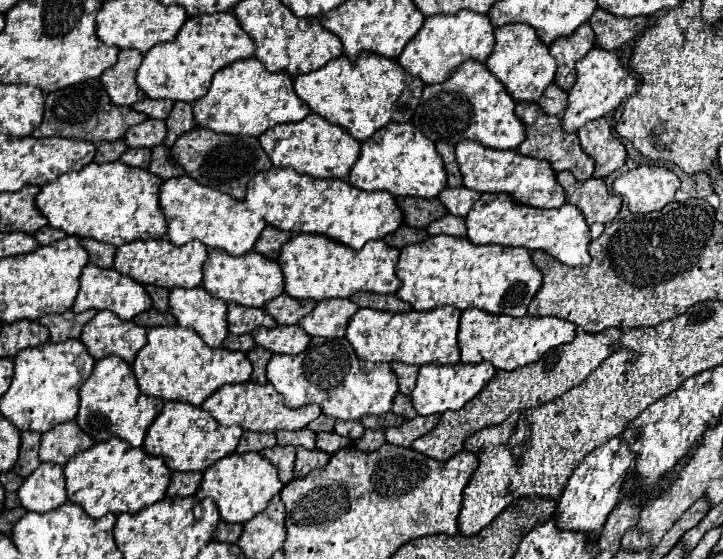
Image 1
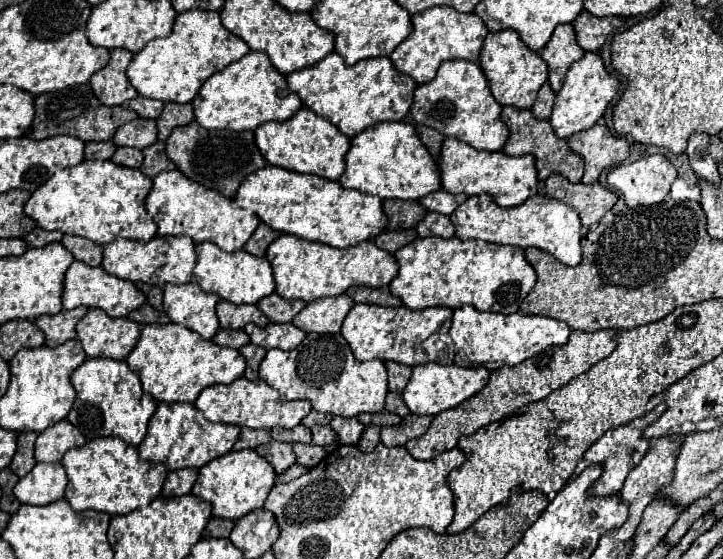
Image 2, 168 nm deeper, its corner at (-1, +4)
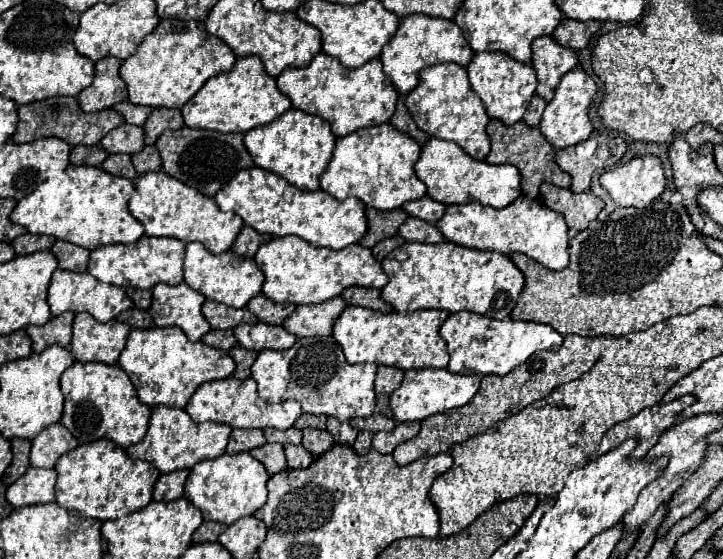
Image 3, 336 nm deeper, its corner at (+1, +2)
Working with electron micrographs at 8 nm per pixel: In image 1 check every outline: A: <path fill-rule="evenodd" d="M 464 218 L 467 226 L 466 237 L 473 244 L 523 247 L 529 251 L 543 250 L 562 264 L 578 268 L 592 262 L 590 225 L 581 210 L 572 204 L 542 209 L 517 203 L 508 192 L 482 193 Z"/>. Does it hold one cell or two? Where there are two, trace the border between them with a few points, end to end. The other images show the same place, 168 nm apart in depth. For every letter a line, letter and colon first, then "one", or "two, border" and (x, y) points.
A: one

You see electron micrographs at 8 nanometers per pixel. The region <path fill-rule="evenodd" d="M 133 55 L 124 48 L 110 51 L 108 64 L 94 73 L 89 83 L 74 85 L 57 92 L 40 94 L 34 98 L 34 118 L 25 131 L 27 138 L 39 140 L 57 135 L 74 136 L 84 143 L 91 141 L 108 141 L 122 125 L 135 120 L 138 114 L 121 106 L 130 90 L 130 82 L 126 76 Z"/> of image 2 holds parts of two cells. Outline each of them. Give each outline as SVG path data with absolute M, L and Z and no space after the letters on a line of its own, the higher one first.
M124 48L110 51L108 64L94 73L90 78L90 87L101 104L105 106L119 106L126 100L130 90L130 82L126 76L133 55Z
M90 83L74 85L57 92L40 94L34 98L34 118L25 131L27 138L39 140L57 135L74 136L84 143L108 141L122 125L135 120L138 114L129 108L105 106L94 95Z

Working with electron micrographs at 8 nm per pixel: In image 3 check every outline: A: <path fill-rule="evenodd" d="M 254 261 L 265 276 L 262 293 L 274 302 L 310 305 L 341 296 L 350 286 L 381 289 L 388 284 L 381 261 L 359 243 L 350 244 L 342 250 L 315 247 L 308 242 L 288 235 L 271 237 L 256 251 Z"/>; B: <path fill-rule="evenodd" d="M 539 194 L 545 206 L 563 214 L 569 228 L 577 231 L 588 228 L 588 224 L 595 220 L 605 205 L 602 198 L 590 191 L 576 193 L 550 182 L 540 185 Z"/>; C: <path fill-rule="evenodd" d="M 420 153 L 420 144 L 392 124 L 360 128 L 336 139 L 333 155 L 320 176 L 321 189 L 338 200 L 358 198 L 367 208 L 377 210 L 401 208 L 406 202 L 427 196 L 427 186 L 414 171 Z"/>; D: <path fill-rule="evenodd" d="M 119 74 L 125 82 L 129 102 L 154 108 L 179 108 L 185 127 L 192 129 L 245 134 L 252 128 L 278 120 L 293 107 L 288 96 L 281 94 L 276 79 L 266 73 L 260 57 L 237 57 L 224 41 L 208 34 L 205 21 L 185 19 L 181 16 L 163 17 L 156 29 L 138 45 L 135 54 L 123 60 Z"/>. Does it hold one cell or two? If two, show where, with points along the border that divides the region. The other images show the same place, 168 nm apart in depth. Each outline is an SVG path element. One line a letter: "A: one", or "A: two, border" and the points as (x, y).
A: one
B: one
C: one
D: two, border (237, 57), (229, 70), (212, 76), (181, 109)

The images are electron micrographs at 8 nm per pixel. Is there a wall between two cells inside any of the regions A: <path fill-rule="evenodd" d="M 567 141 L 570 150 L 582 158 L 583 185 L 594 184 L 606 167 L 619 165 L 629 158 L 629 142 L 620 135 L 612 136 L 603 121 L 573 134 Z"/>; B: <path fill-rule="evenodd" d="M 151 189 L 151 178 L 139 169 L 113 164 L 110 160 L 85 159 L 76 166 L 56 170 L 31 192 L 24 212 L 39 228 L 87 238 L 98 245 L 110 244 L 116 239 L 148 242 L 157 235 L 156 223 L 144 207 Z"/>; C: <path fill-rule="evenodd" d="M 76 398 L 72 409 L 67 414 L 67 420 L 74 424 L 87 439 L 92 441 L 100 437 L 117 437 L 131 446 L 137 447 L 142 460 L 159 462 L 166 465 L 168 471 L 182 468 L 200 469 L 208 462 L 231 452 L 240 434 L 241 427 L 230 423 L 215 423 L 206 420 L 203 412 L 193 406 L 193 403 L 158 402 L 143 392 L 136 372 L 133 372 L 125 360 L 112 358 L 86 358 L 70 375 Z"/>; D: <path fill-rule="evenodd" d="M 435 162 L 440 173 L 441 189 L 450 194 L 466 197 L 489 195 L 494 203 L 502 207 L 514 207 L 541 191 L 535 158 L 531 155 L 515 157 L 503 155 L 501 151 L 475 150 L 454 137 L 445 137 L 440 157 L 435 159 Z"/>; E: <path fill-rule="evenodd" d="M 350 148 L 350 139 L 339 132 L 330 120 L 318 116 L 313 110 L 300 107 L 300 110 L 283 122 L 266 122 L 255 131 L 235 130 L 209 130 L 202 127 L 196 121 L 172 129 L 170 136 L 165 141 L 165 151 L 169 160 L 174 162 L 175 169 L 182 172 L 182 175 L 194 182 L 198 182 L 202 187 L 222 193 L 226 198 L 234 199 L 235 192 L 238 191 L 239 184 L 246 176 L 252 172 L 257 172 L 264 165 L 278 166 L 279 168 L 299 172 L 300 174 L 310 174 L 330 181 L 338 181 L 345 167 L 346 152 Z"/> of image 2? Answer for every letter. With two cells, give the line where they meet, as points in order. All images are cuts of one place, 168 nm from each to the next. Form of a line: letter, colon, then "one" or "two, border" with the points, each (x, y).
A: one
B: one
C: two, border (159, 402), (148, 420), (145, 435), (137, 447)
D: one
E: two, border (254, 131), (255, 144), (267, 164)

